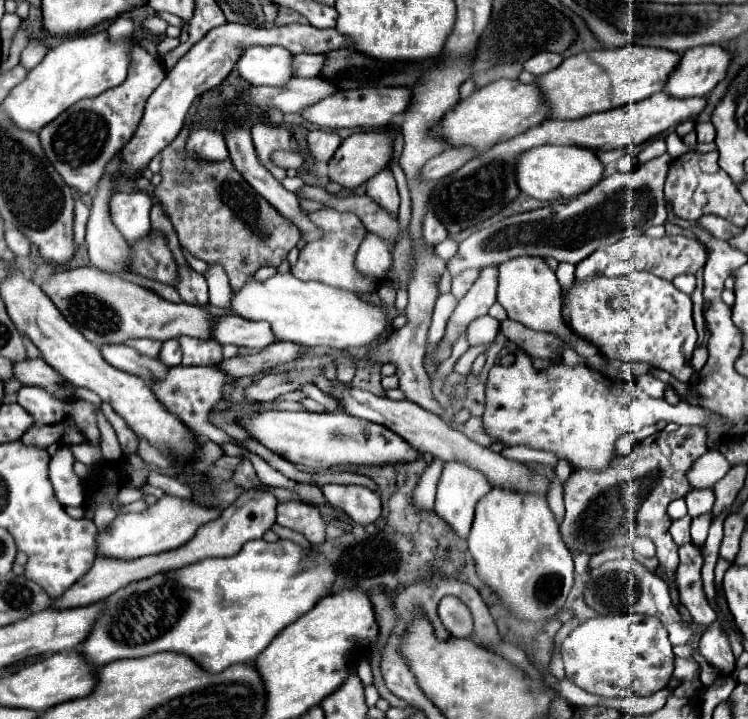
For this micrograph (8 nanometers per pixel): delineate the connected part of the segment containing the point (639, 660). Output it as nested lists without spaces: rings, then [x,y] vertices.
[[[640,614],[624,616],[596,616],[578,624],[570,636],[562,642],[562,660],[566,668],[566,678],[572,680],[578,688],[596,694],[600,698],[630,698],[630,696],[650,696],[656,690],[662,690],[668,684],[668,678],[674,672],[674,652],[668,642],[668,632],[656,618]]]

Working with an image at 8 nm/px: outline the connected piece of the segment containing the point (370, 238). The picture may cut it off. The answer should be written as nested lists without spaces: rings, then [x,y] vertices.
[[[368,232],[356,254],[356,270],[378,281],[386,280],[390,276],[388,270],[392,268],[394,244],[396,242],[388,242],[388,240],[384,242],[376,234]]]

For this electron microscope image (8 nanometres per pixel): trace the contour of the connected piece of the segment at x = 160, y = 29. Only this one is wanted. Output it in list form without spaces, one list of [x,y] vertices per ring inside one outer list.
[[[152,16],[152,18],[148,18],[148,20],[144,22],[144,30],[154,32],[154,34],[164,34],[166,28],[168,28],[168,22],[164,22],[164,20],[158,18],[158,16]]]

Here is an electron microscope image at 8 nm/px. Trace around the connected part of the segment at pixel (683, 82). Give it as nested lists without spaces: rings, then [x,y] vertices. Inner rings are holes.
[[[696,46],[682,54],[678,68],[664,86],[676,98],[706,96],[726,78],[732,54],[722,46]]]

